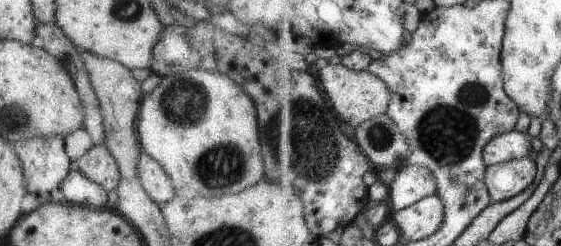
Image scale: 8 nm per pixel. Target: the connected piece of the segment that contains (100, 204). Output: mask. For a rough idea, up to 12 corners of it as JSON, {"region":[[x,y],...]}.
{"region":[[69,170],[57,189],[64,203],[106,207],[106,189]]}

